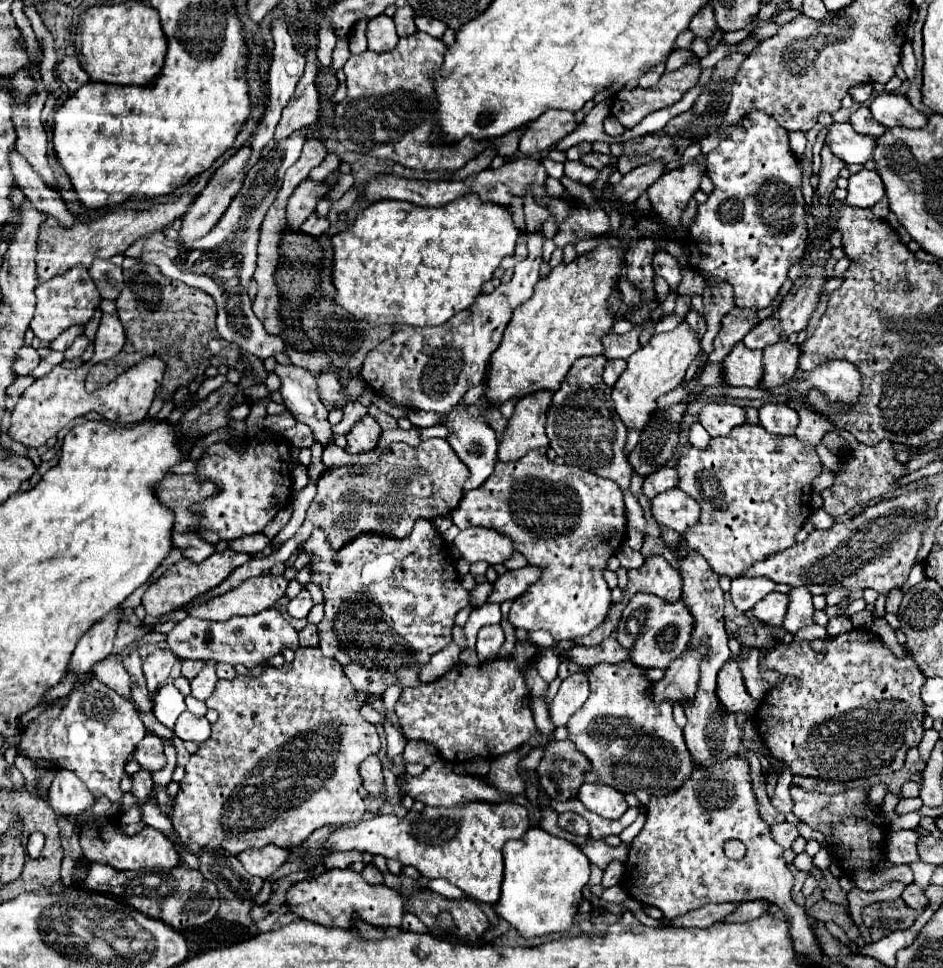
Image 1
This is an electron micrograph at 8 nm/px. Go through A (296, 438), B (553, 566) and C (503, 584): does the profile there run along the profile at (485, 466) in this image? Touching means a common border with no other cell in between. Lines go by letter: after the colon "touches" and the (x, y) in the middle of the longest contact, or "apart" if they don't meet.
A: apart
B: touches (485, 480)
C: apart

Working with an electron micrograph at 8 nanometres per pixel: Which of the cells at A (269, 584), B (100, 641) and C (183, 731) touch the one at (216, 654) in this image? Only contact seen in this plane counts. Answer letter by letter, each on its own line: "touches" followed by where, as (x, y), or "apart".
A: touches (231, 616)
B: apart
C: apart

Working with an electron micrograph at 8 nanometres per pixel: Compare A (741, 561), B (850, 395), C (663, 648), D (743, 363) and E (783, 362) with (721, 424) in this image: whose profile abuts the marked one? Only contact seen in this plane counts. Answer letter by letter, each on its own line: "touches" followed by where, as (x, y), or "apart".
A: touches (729, 432)
B: apart
C: apart
D: apart
E: apart

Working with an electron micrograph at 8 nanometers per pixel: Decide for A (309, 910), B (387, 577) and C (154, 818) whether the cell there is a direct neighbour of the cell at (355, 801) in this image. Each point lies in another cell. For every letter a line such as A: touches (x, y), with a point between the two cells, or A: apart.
A: apart
B: touches (343, 671)
C: touches (173, 829)

